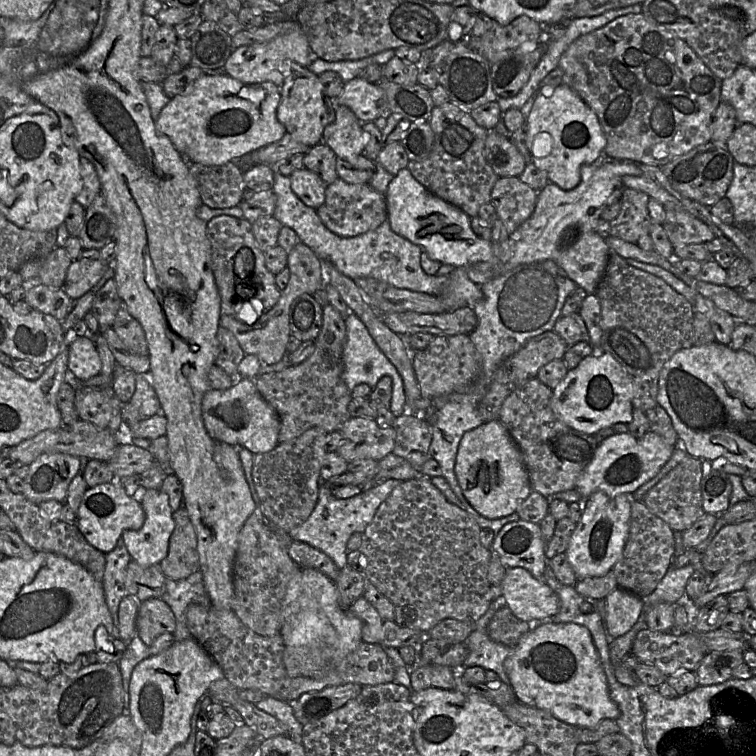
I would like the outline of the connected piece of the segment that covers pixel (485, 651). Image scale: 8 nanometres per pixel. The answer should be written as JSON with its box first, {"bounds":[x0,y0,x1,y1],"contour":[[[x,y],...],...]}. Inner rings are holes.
{"bounds":[463,598,513,684],"contour":[[[503,598],[493,601],[486,613],[475,622],[474,630],[464,641],[468,649],[468,655],[463,663],[463,668],[480,666],[485,670],[492,670],[500,676],[504,683],[510,684],[504,662],[513,648],[494,642],[487,633],[491,618],[503,605],[505,605]]]}

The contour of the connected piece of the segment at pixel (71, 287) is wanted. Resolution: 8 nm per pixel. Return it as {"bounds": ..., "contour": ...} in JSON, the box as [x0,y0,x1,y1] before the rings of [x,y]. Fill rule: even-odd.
{"bounds":[63,259,109,300],"contour":[[[77,259],[72,261],[67,270],[63,290],[73,300],[90,291],[102,278],[109,266],[101,259]]]}

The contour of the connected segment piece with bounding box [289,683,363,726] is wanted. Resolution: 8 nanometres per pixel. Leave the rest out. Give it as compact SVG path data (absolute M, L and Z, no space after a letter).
M347 683L325 688L318 692L303 694L299 699L289 702L297 720L304 726L314 722L355 699L363 686Z

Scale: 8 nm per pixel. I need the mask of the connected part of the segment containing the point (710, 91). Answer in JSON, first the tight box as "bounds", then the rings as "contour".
{"bounds":[558,13,722,167],"contour":[[[642,13],[619,16],[604,26],[579,36],[562,54],[558,67],[563,71],[563,83],[574,90],[596,114],[606,139],[602,157],[606,160],[634,161],[661,167],[693,148],[710,141],[710,124],[721,101],[722,80],[706,66],[684,40],[669,31],[658,28],[649,22]]]}

